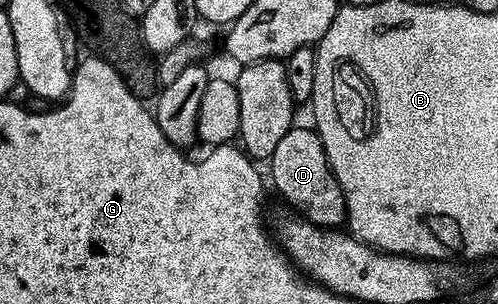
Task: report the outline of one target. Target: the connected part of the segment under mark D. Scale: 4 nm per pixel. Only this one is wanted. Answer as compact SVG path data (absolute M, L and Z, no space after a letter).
M301 124L295 125L284 136L284 140L280 140L280 144L276 144L276 152L268 160L270 166L270 174L268 170L268 178L274 181L274 186L278 189L278 194L291 206L291 211L297 212L308 222L314 222L317 226L327 228L338 228L346 222L346 201L344 200L344 192L340 188L340 184L336 180L336 176L330 171L330 165L326 159L326 145L322 142L317 129L310 128L305 130Z

